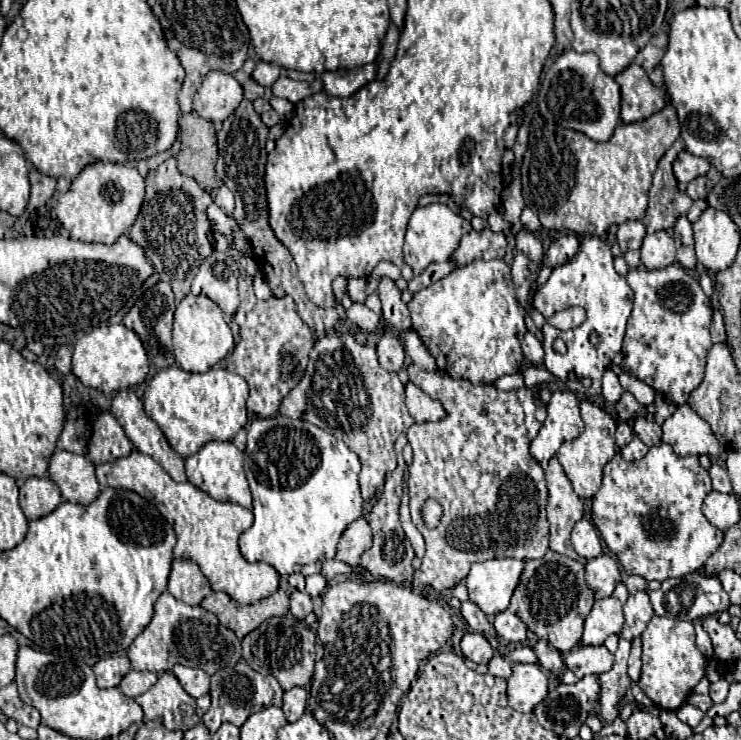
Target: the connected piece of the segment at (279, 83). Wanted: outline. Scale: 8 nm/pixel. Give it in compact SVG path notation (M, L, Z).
M281 75L281 77L273 83L271 91L273 91L275 97L283 97L283 99L289 99L291 103L299 103L301 99L311 97L311 95L323 91L323 83L321 83L319 77L317 77L313 83L305 83L305 81L293 81L293 79Z

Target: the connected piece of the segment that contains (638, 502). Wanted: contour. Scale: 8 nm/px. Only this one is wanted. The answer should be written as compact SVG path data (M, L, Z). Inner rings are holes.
M667 443L653 445L641 461L625 461L621 457L621 451L617 451L615 457L605 465L601 489L593 497L593 507L591 507L593 523L599 529L609 551L617 555L619 563L629 575L641 575L647 581L685 577L693 571L703 569L709 555L715 553L723 541L723 531L711 525L701 511L703 499L711 489L713 487L711 487L709 473L699 465L699 459L695 455L679 457Z

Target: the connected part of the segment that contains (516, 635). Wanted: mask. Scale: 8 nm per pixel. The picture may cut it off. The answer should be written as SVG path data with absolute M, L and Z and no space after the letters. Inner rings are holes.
M501 611L495 615L495 631L501 639L505 639L509 643L521 643L527 639L525 623L509 611Z

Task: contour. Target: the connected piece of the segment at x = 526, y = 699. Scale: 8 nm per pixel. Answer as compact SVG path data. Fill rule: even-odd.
M513 663L513 673L507 679L509 705L529 713L547 697L547 675L535 663Z

